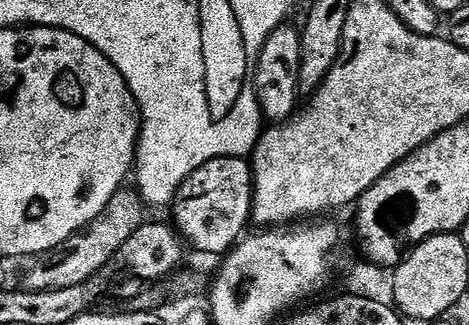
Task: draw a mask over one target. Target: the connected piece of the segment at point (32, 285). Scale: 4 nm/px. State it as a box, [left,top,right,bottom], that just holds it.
[23,187,146,291]

